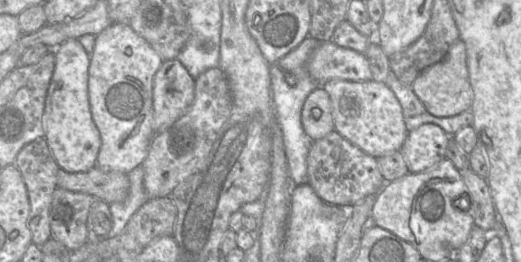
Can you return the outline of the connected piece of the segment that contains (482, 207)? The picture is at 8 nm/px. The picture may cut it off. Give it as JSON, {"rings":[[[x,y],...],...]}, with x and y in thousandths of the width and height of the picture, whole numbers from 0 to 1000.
{"rings":[[[902,641],[881,656],[896,718],[902,767],[898,813],[910,855],[931,885],[946,885],[956,859],[956,817],[933,683],[914,668]]]}

